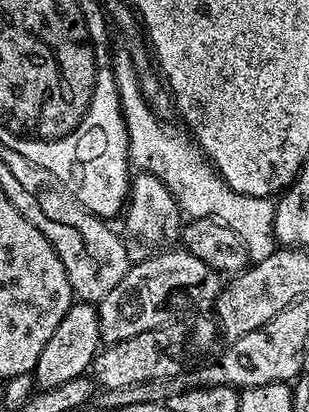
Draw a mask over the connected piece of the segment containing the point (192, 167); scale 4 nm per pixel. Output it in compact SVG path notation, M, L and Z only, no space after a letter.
M127 48L112 53L112 70L120 96L120 110L126 123L128 136L128 160L141 173L152 173L164 184L177 202L185 218L211 217L212 220L230 227L242 239L249 258L253 262L266 259L276 248L274 215L276 201L271 197L242 195L228 186L212 167L212 162L201 156L200 147L184 132L167 120L160 118L148 106L142 95L140 79Z

